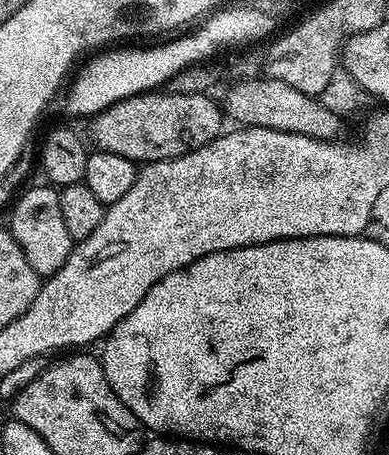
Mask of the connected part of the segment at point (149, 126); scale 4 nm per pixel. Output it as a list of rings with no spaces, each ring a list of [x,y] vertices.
[[[169,89],[144,91],[140,95],[126,97],[91,116],[91,142],[95,150],[118,153],[118,157],[131,159],[137,165],[176,159],[188,151],[202,149],[202,145],[222,134],[226,115],[221,104],[215,103],[212,97],[208,93],[176,93]]]

